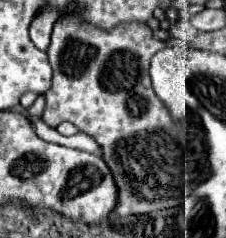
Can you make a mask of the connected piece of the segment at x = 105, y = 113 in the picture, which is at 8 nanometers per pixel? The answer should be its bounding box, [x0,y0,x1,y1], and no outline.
[41,17,187,215]

